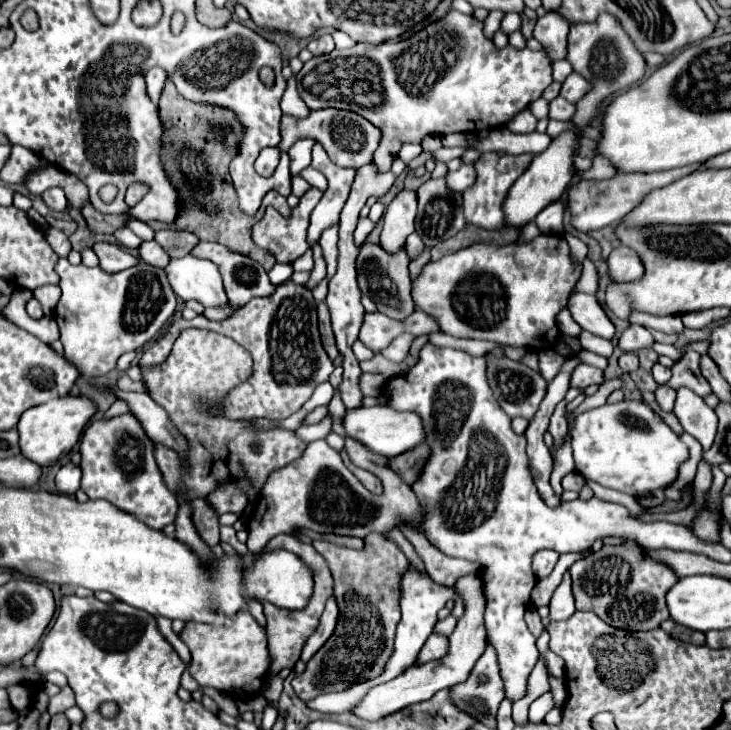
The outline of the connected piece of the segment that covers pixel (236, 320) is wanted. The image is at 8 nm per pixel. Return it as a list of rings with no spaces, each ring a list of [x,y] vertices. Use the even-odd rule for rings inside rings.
[[[295,283],[279,285],[271,297],[251,299],[247,307],[241,307],[233,315],[223,321],[209,321],[203,315],[197,315],[193,321],[177,319],[171,323],[167,333],[157,339],[149,349],[143,351],[139,359],[139,367],[157,367],[161,365],[175,339],[183,329],[197,327],[209,329],[221,335],[231,337],[241,347],[245,347],[253,357],[253,373],[247,381],[239,383],[231,391],[225,393],[217,403],[211,403],[207,411],[215,417],[227,419],[253,419],[253,417],[271,417],[283,419],[301,409],[301,405],[313,395],[315,387],[329,381],[333,373],[333,361],[323,349],[319,329],[317,329],[317,303],[309,289],[299,287]]]

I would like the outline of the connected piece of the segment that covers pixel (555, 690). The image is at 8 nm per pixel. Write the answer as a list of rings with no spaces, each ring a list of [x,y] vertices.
[[[549,675],[549,685],[551,685],[551,693],[553,693],[553,697],[555,697],[557,709],[561,709],[561,705],[563,705],[563,703],[565,703],[565,699],[567,699],[565,681],[563,681],[563,679],[557,679],[557,677],[551,677],[551,675]]]

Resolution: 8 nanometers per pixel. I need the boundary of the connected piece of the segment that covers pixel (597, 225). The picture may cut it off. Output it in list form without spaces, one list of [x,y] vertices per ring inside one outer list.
[[[701,163],[679,167],[679,169],[669,169],[669,171],[657,171],[657,173],[617,173],[615,177],[611,177],[607,181],[585,181],[583,179],[567,189],[567,205],[571,211],[571,225],[577,231],[585,231],[585,233],[615,225],[631,209],[635,209],[647,193],[651,193],[653,189],[665,187],[665,185],[693,173],[693,171],[697,171],[699,167],[701,167]]]

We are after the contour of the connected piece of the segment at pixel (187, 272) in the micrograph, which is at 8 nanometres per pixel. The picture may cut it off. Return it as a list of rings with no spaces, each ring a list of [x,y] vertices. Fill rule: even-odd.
[[[185,255],[181,259],[171,259],[165,271],[179,299],[195,299],[203,307],[215,309],[225,309],[229,305],[223,277],[211,261]]]

